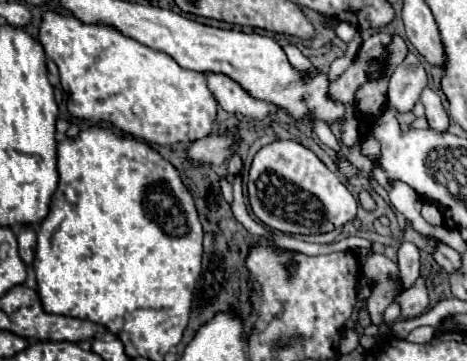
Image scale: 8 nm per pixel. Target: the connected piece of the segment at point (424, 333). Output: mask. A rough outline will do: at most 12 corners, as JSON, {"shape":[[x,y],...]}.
{"shape":[[417,327],[409,333],[411,343],[427,343],[437,335],[435,327]]}

